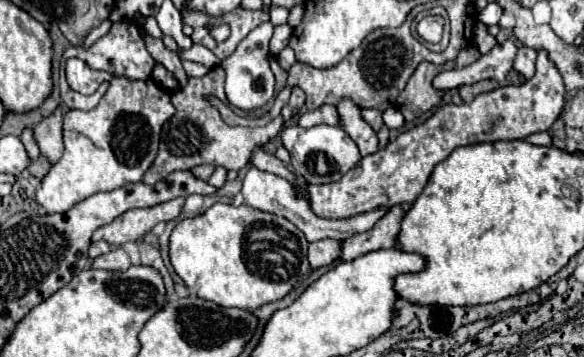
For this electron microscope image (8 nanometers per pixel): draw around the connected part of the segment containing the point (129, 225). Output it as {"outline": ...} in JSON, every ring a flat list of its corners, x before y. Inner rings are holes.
{"outline":[[176,197,172,201,148,207,148,209,130,209,116,217,112,223,102,227,102,237,114,245,120,247,128,241,142,239,156,223,160,221,172,221,180,215,184,205,184,197]]}

